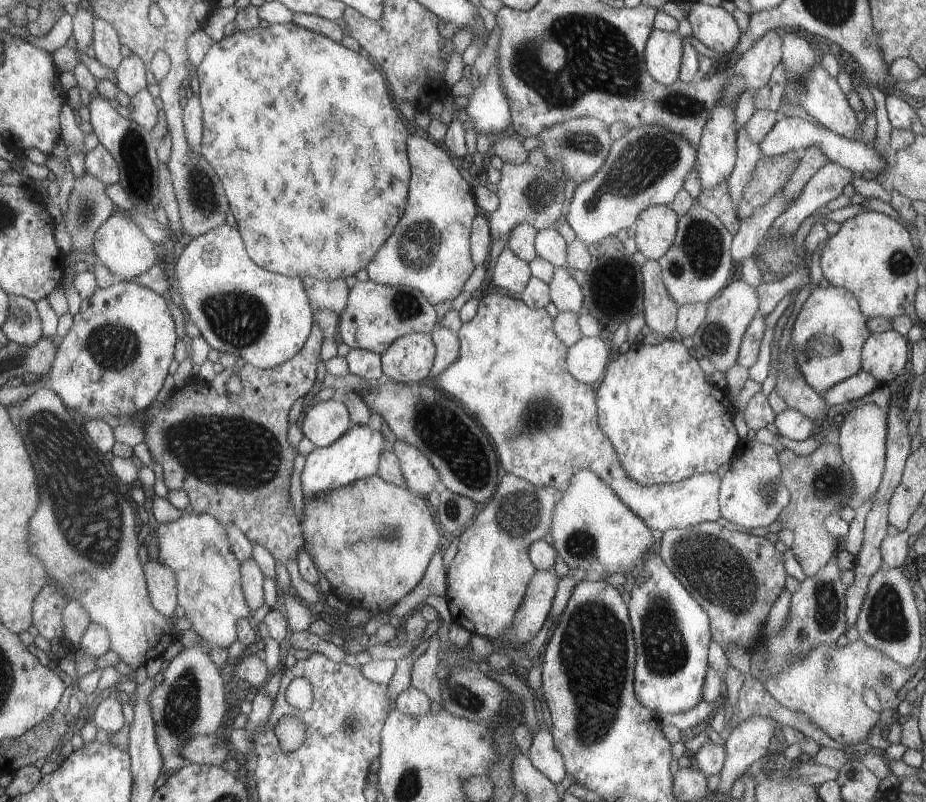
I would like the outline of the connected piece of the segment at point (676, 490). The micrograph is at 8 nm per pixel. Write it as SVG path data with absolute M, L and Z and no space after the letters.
M485 294L478 300L478 312L469 322L462 323L458 330L458 341L460 342L460 348L458 357L449 365L446 366L443 372L439 373L429 383L433 384L435 388L443 391L447 396L455 398L463 408L469 412L469 414L475 414L475 418L479 418L479 424L487 430L487 434L491 434L491 438L495 438L495 450L498 451L499 462L502 462L503 473L509 473L519 478L524 478L535 486L555 487L555 490L564 491L571 482L571 477L575 473L578 473L581 469L587 469L591 471L597 478L602 479L607 486L614 490L614 493L619 497L619 500L634 511L647 526L651 527L651 530L659 530L663 533L667 529L680 529L691 525L699 524L703 521L716 521L721 517L718 492L721 488L721 479L718 478L717 473L699 473L692 475L688 479L679 481L678 483L671 484L654 484L654 485L640 485L635 482L624 471L622 464L619 462L618 454L612 446L610 439L606 437L603 430L600 429L597 413L596 394L593 392L593 388L589 383L580 383L575 379L566 366L566 346L558 338L558 335L554 333L553 319L549 317L549 314L545 309L531 309L521 299L516 300L503 294Z

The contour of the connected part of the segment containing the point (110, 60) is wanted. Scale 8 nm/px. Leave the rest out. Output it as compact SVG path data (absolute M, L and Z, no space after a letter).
M94 19L94 52L95 57L114 73L123 62L119 31L105 19Z

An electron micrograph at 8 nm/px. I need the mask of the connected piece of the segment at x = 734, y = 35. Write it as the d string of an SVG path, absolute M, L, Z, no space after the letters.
M693 1L686 19L692 30L691 38L696 38L718 55L729 55L741 38L741 32L732 14L720 6Z

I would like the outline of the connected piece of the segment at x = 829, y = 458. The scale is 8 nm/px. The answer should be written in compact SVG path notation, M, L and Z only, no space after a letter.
M821 442L809 456L796 455L790 448L780 448L779 462L782 463L780 480L790 491L790 502L778 514L776 520L782 528L787 528L793 533L791 552L803 574L812 577L831 560L835 546L839 548L837 538L825 532L823 518L827 514L837 514L843 506L853 506L852 474L843 462L840 446L832 443Z

